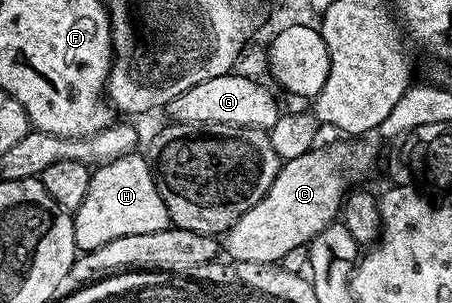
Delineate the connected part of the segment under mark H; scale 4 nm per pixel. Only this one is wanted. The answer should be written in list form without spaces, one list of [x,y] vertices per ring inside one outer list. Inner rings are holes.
[[[134,153],[100,164],[90,174],[87,197],[77,206],[73,228],[78,252],[94,251],[115,237],[131,233],[159,233],[170,227],[167,205],[157,192],[153,169],[144,154]]]

